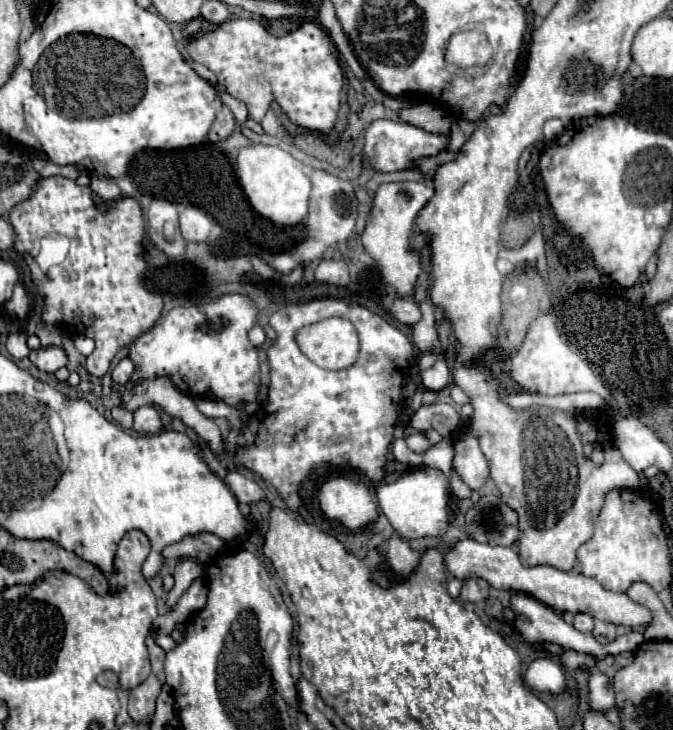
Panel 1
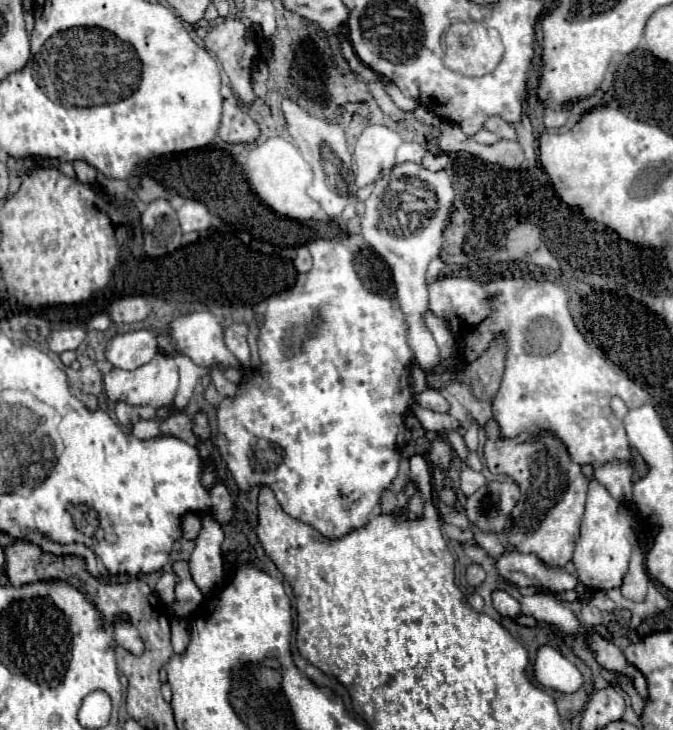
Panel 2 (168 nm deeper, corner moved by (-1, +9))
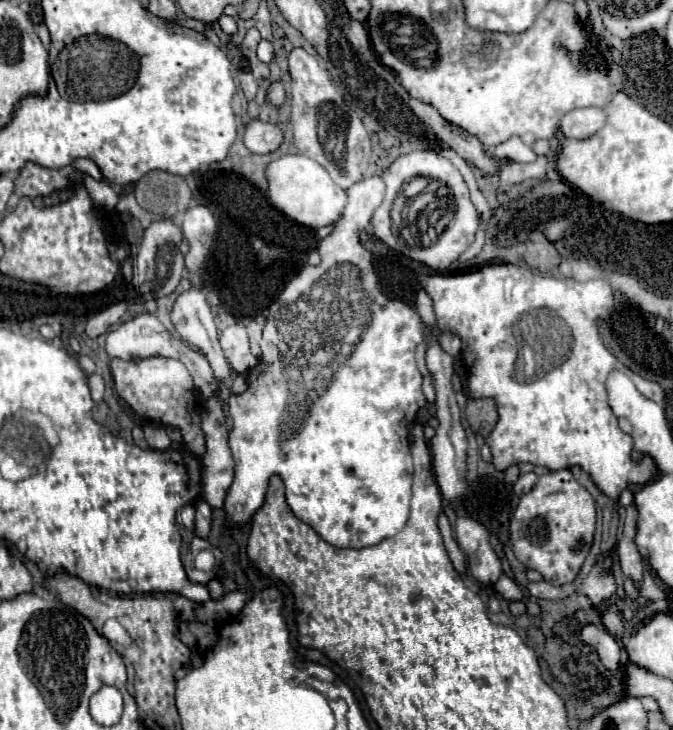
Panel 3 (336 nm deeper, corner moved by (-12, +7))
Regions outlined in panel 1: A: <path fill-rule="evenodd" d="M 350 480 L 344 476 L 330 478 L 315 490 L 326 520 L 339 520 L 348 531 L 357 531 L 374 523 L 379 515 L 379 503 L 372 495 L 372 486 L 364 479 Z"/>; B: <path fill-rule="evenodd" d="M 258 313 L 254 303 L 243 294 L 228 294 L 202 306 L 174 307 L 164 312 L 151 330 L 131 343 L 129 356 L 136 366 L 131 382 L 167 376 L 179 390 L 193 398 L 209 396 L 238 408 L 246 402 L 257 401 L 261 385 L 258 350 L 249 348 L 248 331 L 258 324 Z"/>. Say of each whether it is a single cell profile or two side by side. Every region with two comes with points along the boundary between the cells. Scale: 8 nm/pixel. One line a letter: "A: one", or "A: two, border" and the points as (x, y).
A: one
B: one

